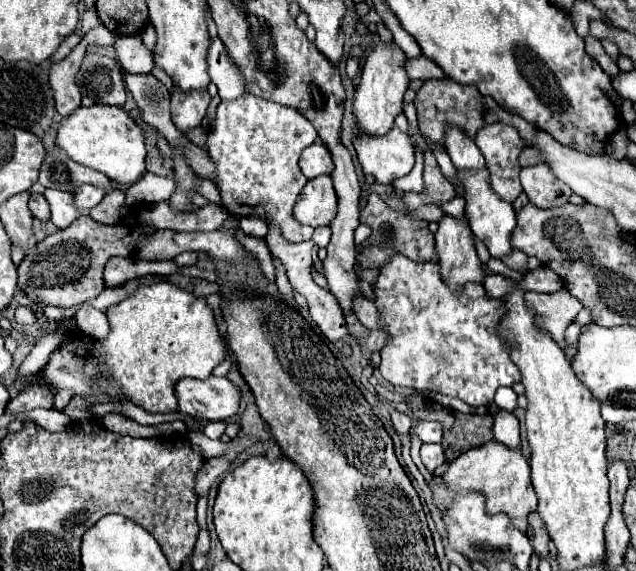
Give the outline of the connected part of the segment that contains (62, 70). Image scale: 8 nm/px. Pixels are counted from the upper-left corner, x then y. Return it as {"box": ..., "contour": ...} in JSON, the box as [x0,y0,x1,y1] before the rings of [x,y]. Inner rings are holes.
{"box":[49,39,87,115],"contour":[[[83,39],[65,59],[51,65],[49,85],[55,97],[55,109],[61,115],[69,115],[75,111],[77,105],[81,105],[81,93],[75,83],[75,73],[79,71],[85,53],[87,53],[87,41]]]}

